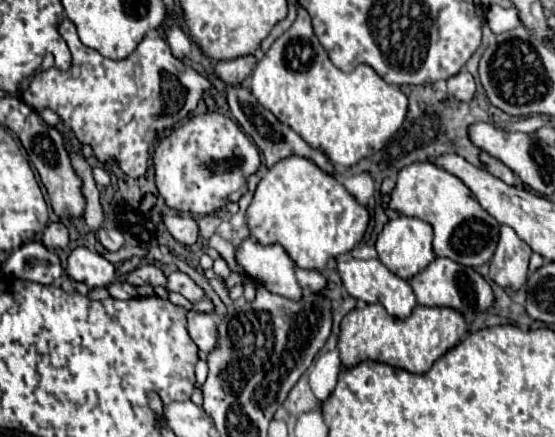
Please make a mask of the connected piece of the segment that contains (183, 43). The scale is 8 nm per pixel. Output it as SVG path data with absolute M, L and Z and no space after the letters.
M170 24L170 28L168 28L166 34L168 34L168 44L172 48L172 54L176 58L184 58L184 56L190 54L192 42L190 42L190 38L188 38L186 32L182 32L180 28L176 28L174 24Z

